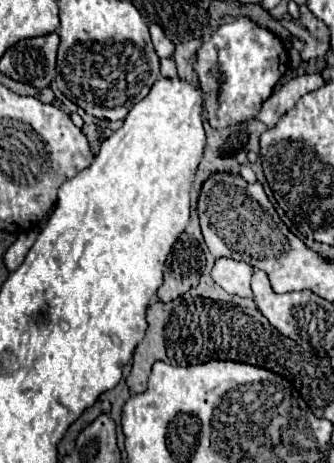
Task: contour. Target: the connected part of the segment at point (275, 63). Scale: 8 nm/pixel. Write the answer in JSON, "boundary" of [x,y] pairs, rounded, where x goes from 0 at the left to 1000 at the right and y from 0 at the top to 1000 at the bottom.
{"boundary":[[[725,37],[659,54],[647,76],[629,89],[617,89],[593,110],[587,136],[605,127],[605,119],[617,119],[635,106],[653,110],[653,140],[677,162],[677,175],[665,179],[659,210],[653,210],[659,270],[683,274],[683,270],[713,270],[725,261],[760,257],[784,222],[808,210],[820,184],[832,179],[832,171],[850,162],[862,145],[862,114],[844,89],[814,67],[772,58],[749,41]]]}

